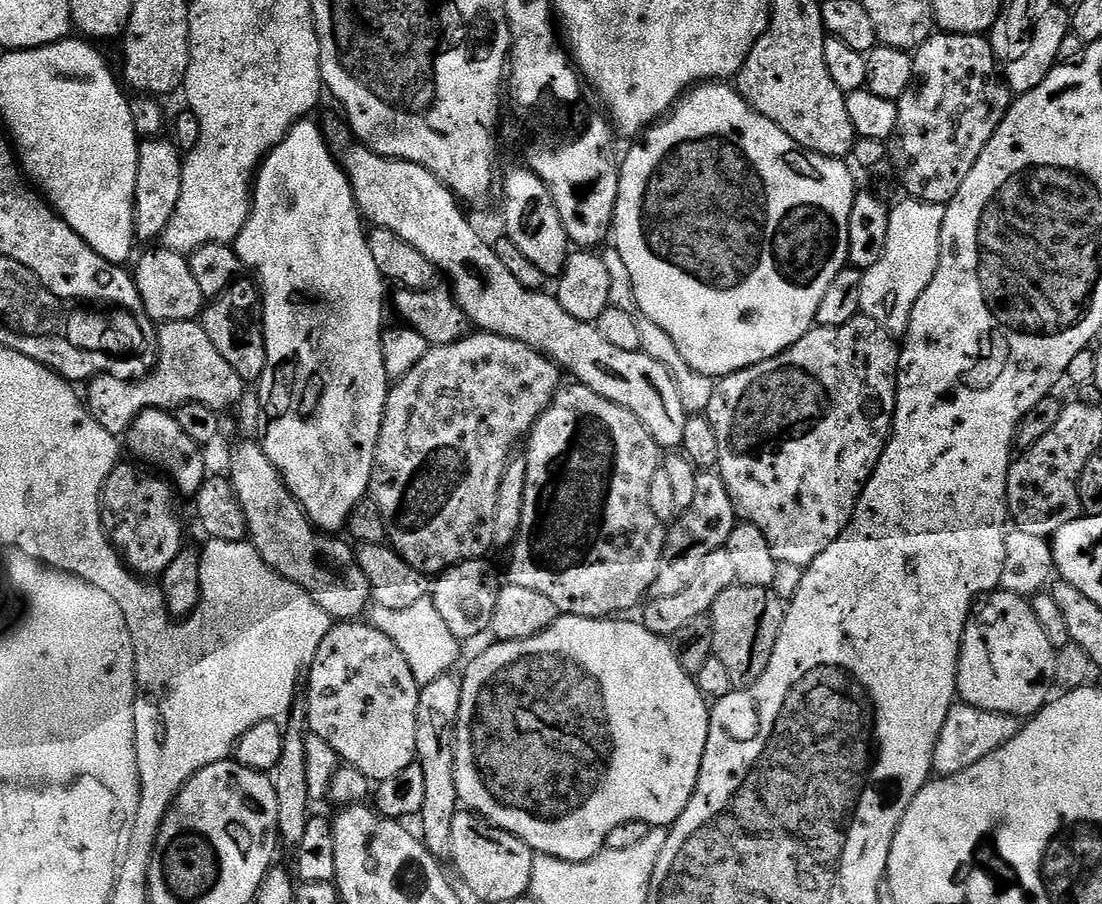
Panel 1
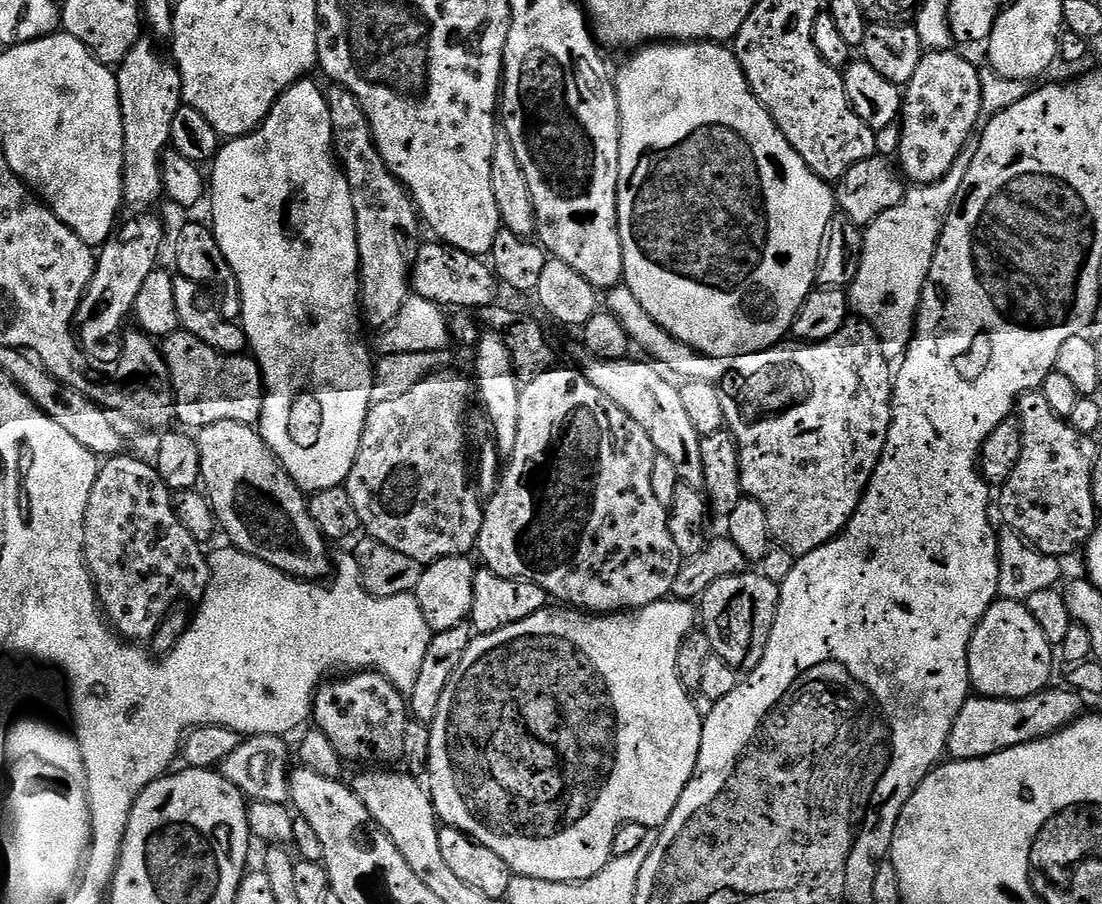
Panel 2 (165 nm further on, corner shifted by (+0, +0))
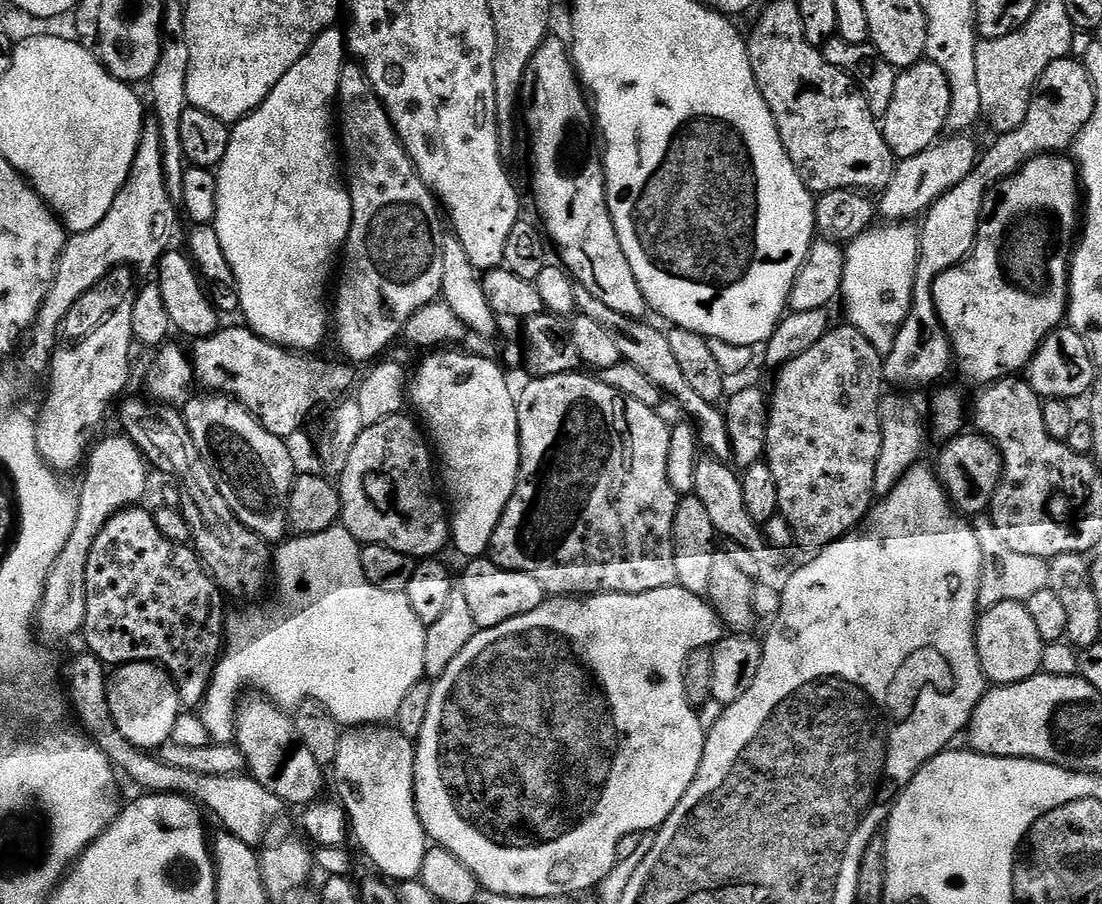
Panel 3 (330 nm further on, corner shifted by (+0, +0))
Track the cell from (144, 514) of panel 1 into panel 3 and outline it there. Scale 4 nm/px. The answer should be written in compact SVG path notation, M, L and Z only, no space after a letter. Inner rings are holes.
M144 506L124 508L106 526L102 526L102 532L94 538L94 544L90 546L90 558L86 558L86 618L82 629L82 640L88 643L87 651L97 656L105 666L119 666L128 663L152 663L159 664L172 676L176 684L177 694L180 696L181 705L188 710L199 709L204 702L204 696L208 692L209 682L212 681L213 670L223 653L223 634L226 627L224 613L222 614L221 593L212 581L212 577L205 571L199 556L191 547L182 544L171 544L162 538L162 532L158 530L155 515L147 512ZM188 684L196 684L196 692L188 692Z

